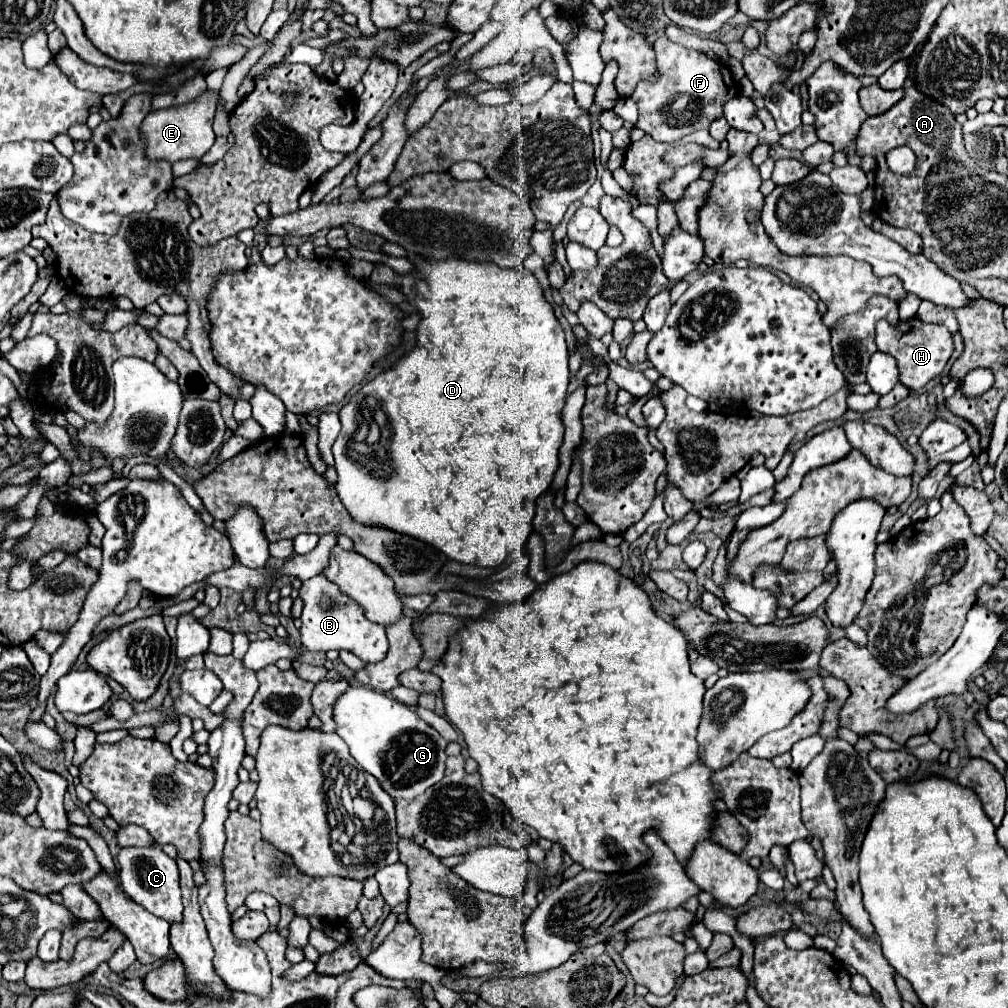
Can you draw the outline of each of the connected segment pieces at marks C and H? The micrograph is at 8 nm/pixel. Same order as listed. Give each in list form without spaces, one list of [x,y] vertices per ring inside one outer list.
[[[127,846],[117,854],[119,878],[125,892],[143,908],[147,908],[155,916],[163,916],[167,922],[181,920],[181,888],[179,888],[179,872],[173,858],[169,858],[161,846]]]
[[[915,318],[899,322],[897,326],[891,326],[887,320],[879,320],[875,342],[881,352],[889,352],[897,358],[899,382],[911,390],[919,390],[927,386],[935,376],[939,376],[953,354],[953,340],[947,328],[943,328],[941,324],[919,324],[919,320]]]

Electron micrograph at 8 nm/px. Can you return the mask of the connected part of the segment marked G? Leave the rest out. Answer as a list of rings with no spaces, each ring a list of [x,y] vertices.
[[[351,686],[335,702],[335,722],[335,732],[349,746],[351,756],[363,770],[379,780],[381,788],[393,800],[415,800],[443,778],[447,742],[425,724],[417,712],[389,698],[389,694],[365,686]]]

